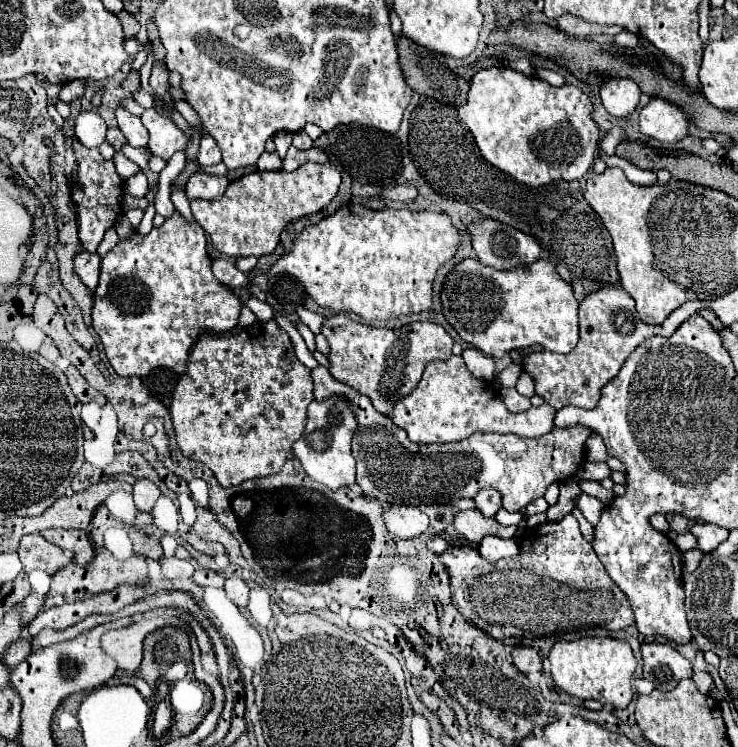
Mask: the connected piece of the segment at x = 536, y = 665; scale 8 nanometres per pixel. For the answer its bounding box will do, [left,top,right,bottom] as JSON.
[511,645,543,673]

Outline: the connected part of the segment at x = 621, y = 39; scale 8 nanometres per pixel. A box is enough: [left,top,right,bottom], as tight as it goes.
[615,31,639,47]

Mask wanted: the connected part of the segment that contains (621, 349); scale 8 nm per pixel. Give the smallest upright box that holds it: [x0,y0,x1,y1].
[523,285,707,409]

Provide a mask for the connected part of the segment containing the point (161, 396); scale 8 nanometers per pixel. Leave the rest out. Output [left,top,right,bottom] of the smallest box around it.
[143,369,179,405]

